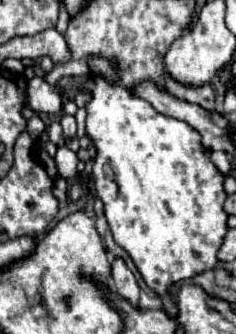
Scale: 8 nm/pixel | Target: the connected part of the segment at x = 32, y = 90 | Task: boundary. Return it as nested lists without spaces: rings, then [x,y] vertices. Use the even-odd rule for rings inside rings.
[[[34,77],[28,81],[26,103],[36,113],[60,113],[62,111],[62,96],[56,85],[48,85],[42,77]]]

